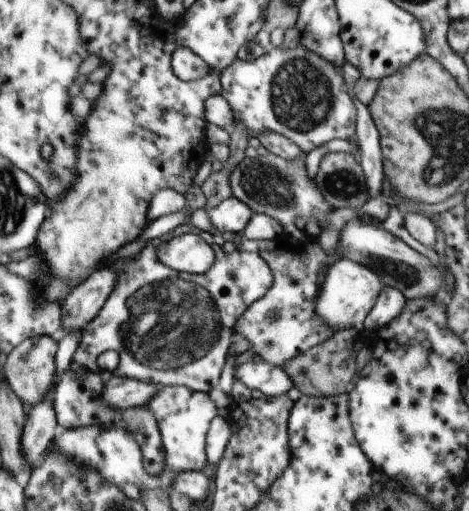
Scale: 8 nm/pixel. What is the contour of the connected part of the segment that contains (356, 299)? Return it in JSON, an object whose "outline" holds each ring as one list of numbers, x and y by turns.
{"outline":[[342,257,334,262,336,262,336,267,328,267,328,271,325,271,319,297,315,299,314,305,316,315,325,326,331,328,332,333,356,328,356,323,362,325,364,317,370,313,384,287,372,269]]}

